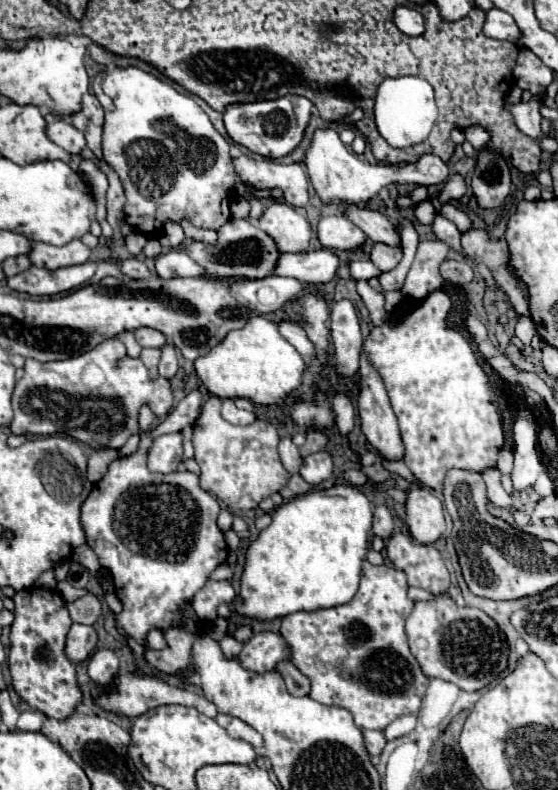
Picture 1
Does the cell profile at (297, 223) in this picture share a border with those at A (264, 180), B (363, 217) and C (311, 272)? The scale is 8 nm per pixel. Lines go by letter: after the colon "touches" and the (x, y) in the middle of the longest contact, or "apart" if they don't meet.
A: touches (291, 204)
B: apart
C: touches (296, 252)

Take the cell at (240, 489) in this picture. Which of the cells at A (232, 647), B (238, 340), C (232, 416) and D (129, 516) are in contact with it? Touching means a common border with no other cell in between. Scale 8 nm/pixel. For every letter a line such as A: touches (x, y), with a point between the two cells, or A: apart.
A: apart
B: touches (215, 396)
C: touches (231, 422)
D: touches (208, 492)

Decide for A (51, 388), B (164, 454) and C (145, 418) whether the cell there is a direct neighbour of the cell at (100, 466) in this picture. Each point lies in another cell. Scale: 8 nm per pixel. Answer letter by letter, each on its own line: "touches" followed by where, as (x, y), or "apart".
A: touches (106, 446)
B: apart
C: apart

